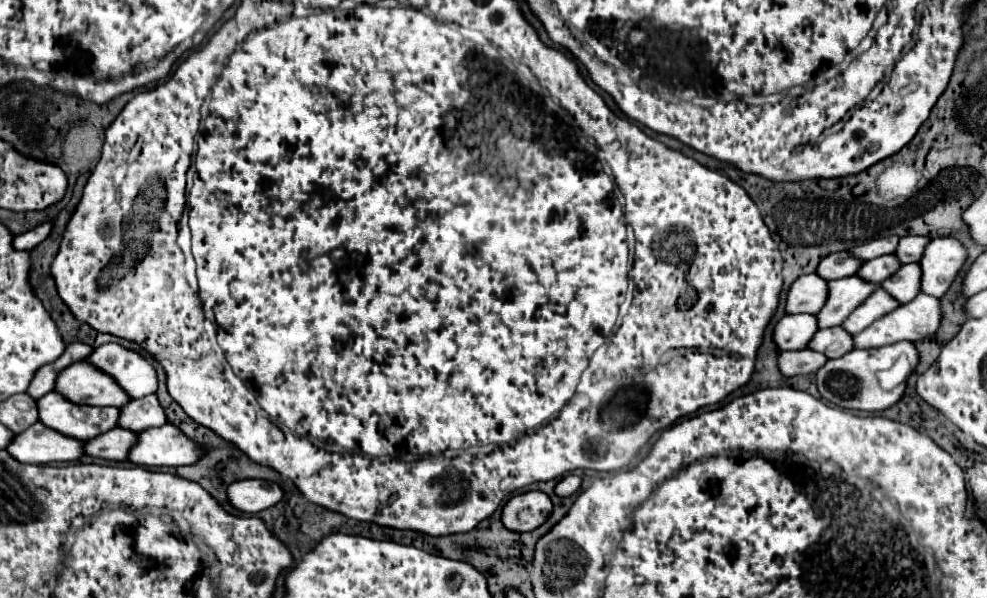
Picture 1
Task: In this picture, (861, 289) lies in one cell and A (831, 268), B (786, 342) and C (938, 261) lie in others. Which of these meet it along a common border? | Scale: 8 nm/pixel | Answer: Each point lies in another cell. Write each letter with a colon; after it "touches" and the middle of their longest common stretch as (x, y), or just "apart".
A: touches (841, 278)
B: touches (816, 322)
C: apart

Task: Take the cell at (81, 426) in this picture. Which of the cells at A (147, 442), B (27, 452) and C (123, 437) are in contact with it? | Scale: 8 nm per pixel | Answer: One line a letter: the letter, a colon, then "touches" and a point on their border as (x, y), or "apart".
A: apart
B: touches (58, 433)
C: touches (99, 434)

